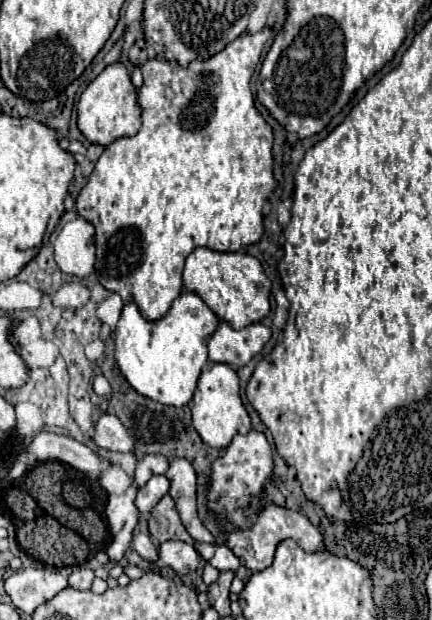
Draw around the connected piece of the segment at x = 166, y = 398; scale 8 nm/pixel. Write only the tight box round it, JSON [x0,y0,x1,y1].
[116,291,218,407]

